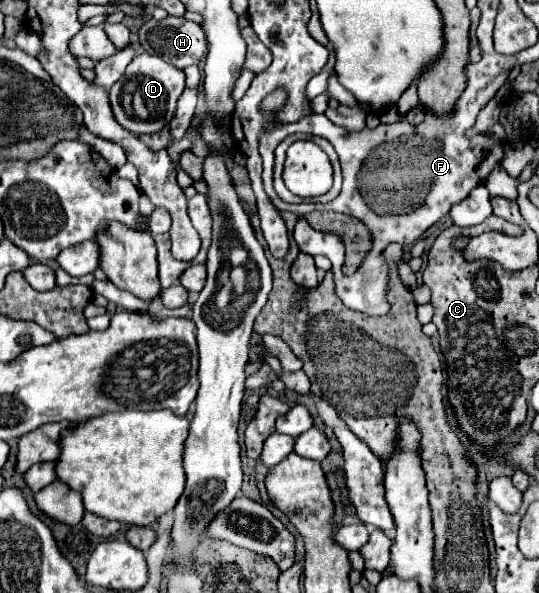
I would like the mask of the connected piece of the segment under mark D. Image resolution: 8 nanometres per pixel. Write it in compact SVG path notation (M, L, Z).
M141 52L131 60L123 78L117 80L109 90L109 100L111 100L115 120L133 134L159 132L165 124L171 122L183 88L185 88L183 70L175 68L173 64L167 64L159 56Z

